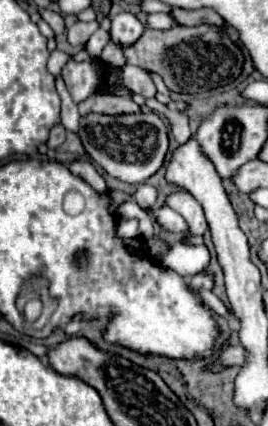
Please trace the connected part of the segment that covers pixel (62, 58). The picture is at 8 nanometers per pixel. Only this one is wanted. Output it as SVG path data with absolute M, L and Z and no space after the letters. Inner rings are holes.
M55 49L53 53L51 53L51 57L49 57L49 63L47 63L47 69L53 73L53 75L59 75L61 73L61 67L65 65L65 61L69 61L71 57L67 55L67 53L63 53L63 51L59 51L59 49Z

